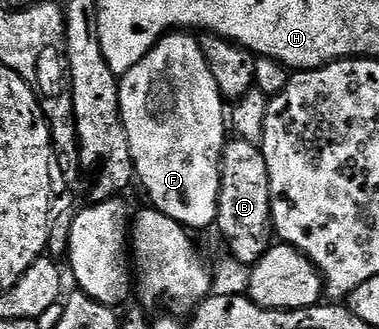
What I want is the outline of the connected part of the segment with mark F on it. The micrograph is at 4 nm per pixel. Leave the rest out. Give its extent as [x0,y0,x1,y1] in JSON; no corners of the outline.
[118,33,228,229]

